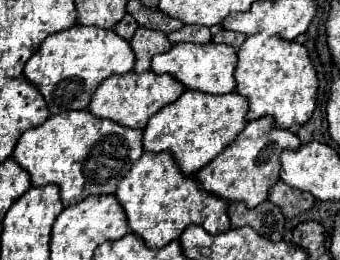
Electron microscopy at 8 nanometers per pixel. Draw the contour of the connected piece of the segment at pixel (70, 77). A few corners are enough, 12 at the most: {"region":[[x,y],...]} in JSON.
{"region":[[76,24],[52,34],[24,78],[50,114],[88,108],[134,68],[128,40]]}

